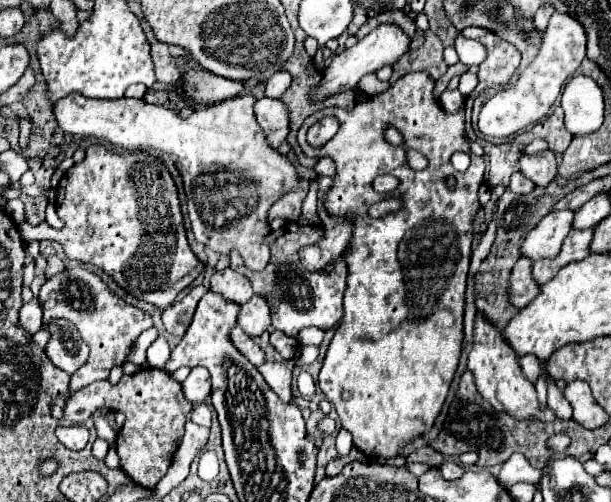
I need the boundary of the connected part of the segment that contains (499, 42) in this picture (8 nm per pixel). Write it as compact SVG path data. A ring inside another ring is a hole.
M478 26L464 28L462 36L476 38L488 48L488 58L484 60L484 64L480 64L480 70L478 70L478 86L465 99L464 104L465 130L473 130L471 116L474 101L482 90L488 88L488 72L516 72L516 68L520 64L520 52L510 42L502 40L500 36L496 36L494 32L486 30L486 28L478 28Z

